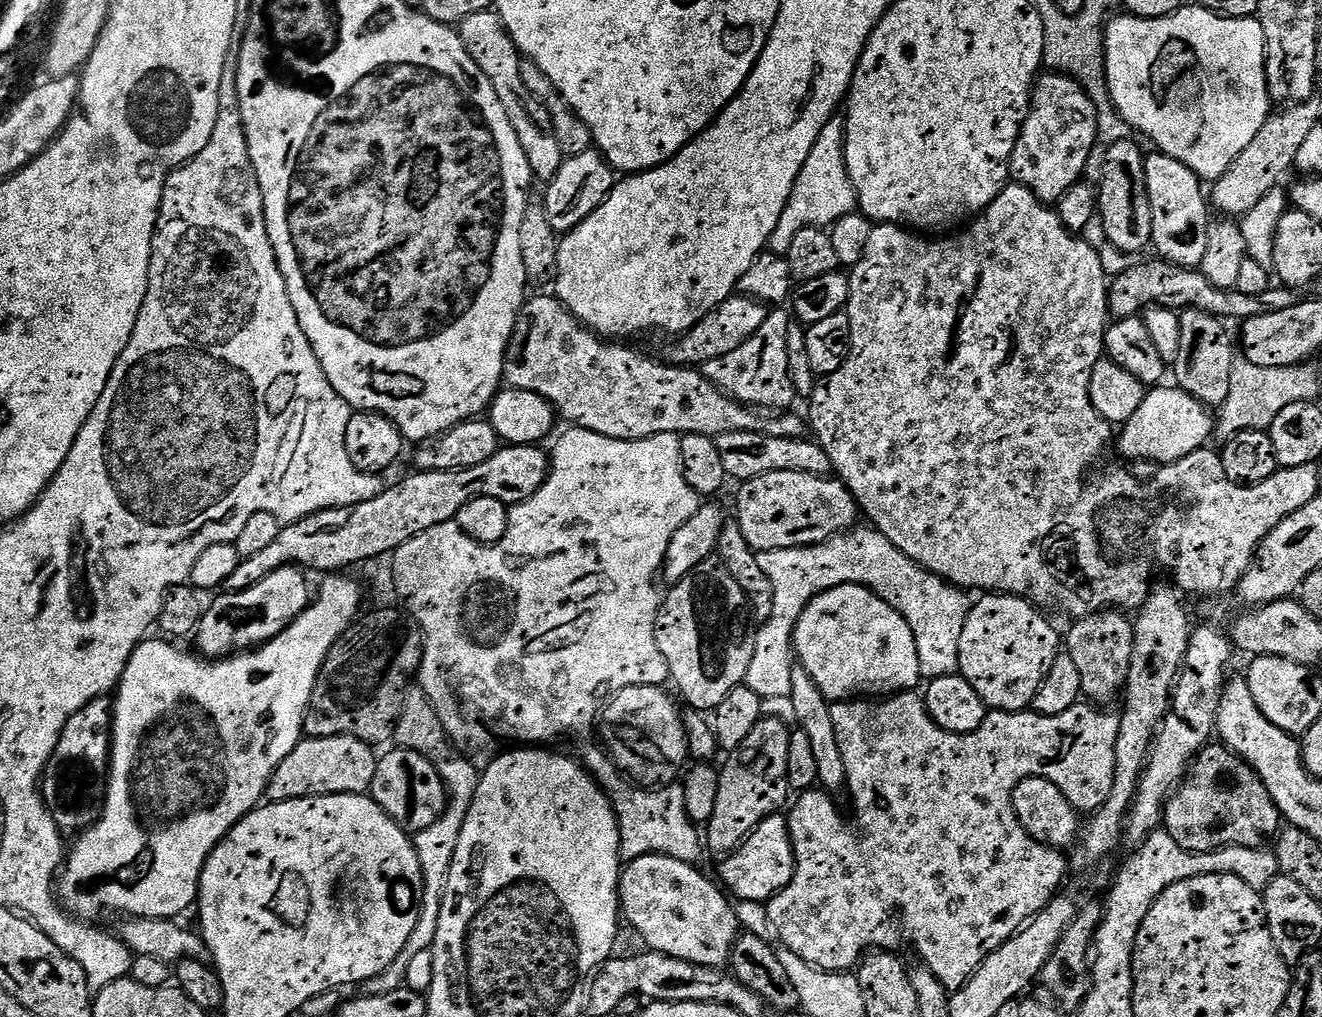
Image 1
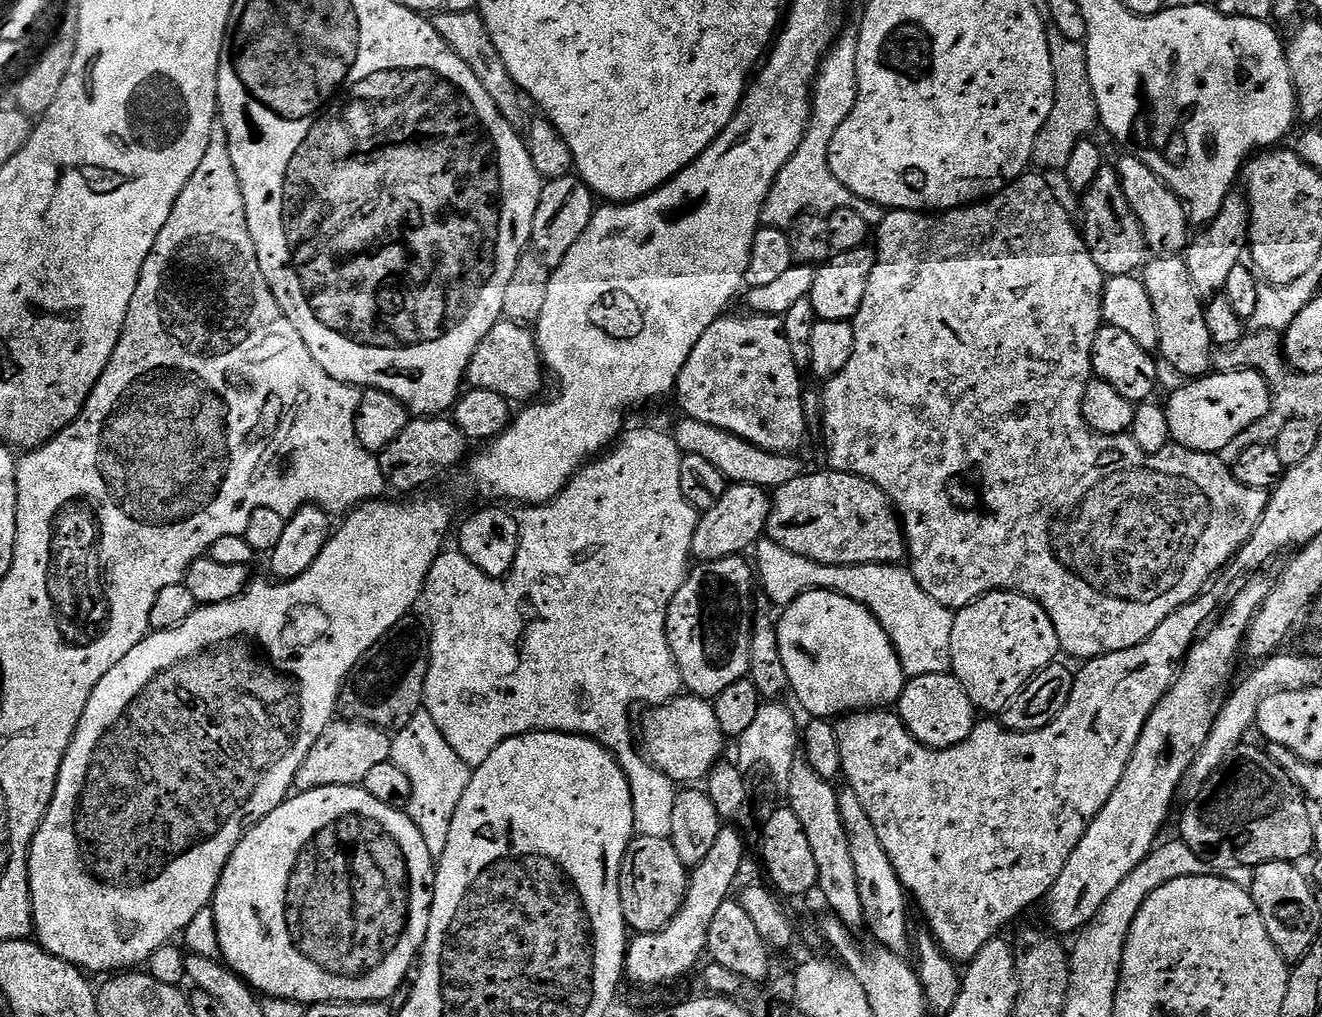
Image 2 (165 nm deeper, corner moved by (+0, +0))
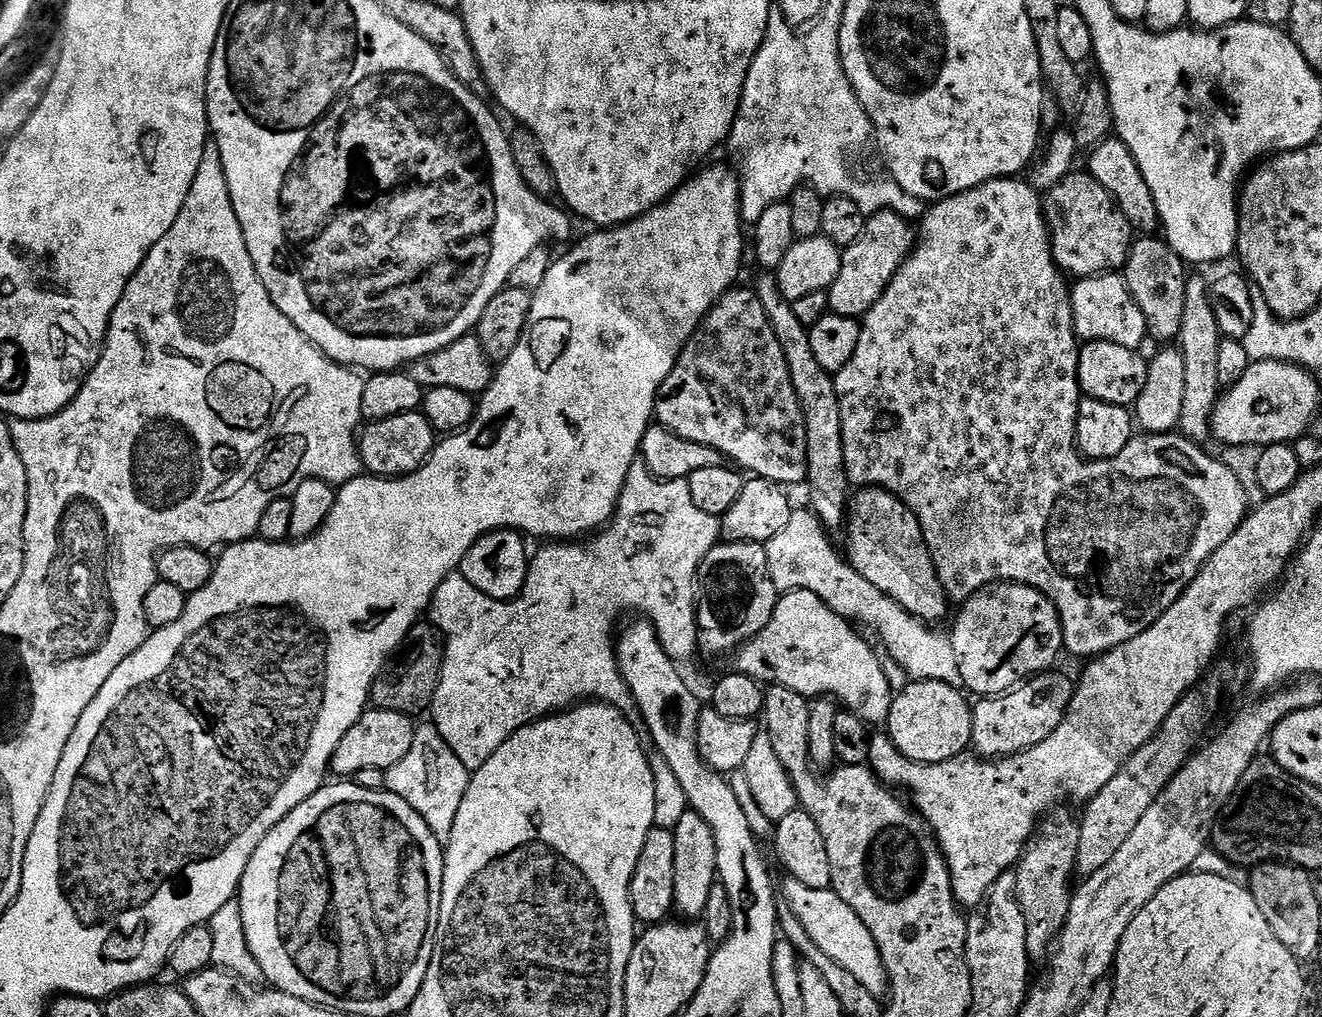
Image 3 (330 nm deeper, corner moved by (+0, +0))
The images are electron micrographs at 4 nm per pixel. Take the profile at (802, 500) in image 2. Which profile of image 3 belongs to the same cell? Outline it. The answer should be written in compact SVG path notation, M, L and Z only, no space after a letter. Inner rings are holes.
M864 486L857 492L860 493L851 497L846 517L846 559L852 569L924 623L935 625L940 622L936 620L946 619L950 607L948 593L938 578L916 515L899 496L884 488Z

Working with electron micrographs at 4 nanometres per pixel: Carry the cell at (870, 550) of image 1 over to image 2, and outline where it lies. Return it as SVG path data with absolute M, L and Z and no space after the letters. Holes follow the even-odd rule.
M761 538L754 545L754 572L763 595L776 606L793 604L803 592L827 590L841 592L846 598L858 601L869 608L884 627L896 653L905 677L944 674L951 669L950 634L953 609L942 606L930 594L926 594L916 577L907 567L896 564L819 564L805 556L794 554L778 542Z

